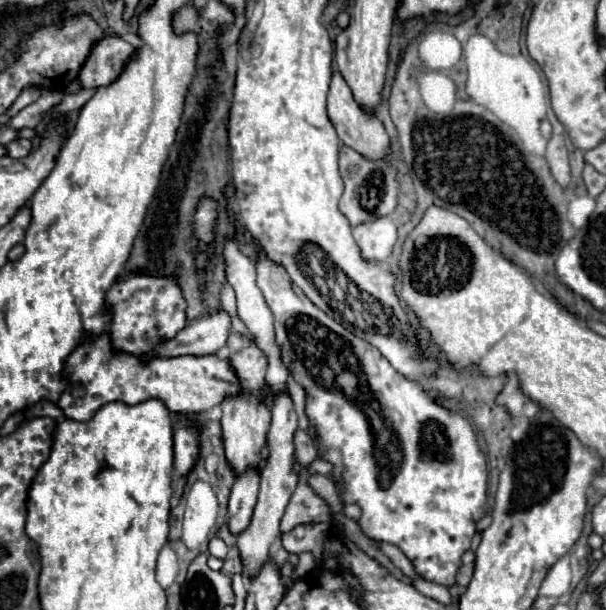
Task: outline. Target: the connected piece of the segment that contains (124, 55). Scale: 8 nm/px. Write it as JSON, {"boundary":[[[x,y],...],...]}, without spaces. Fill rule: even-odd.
{"boundary":[[[119,36],[101,38],[93,46],[91,54],[87,56],[79,72],[79,80],[83,88],[99,88],[115,82],[133,54],[135,54],[135,46],[131,46],[123,38]]]}

